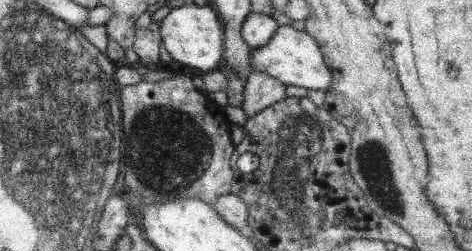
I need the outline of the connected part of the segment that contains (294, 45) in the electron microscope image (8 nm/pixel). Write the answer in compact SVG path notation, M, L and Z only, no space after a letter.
M291 25L278 26L273 32L266 45L250 49L249 69L265 72L284 86L295 85L295 87L304 87L306 90L325 91L331 85L332 71L325 63L316 41L304 30L298 31Z

